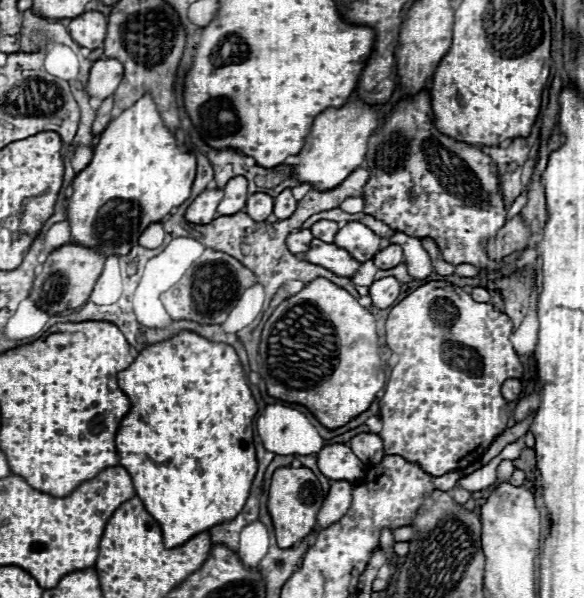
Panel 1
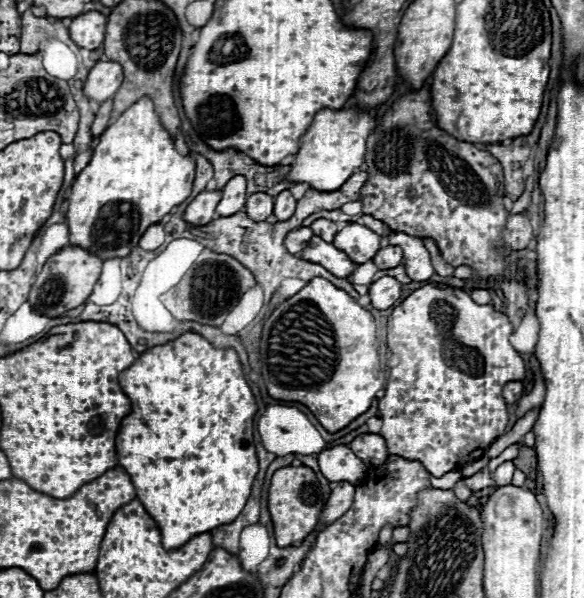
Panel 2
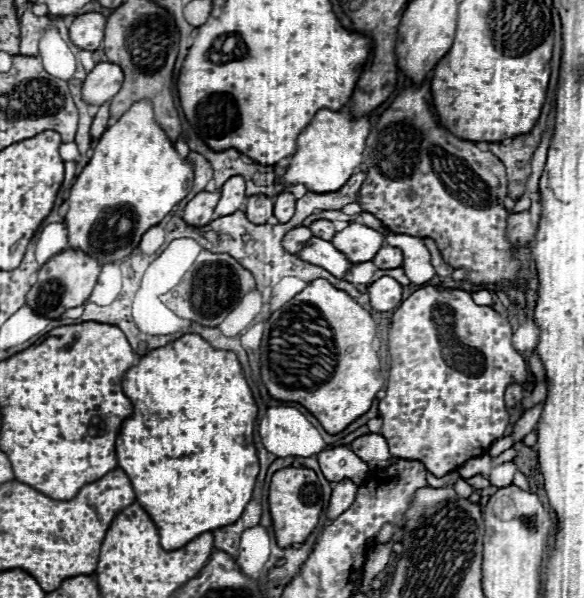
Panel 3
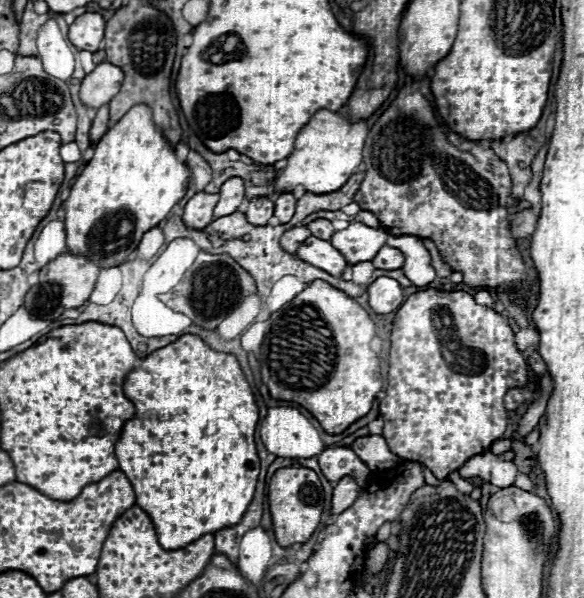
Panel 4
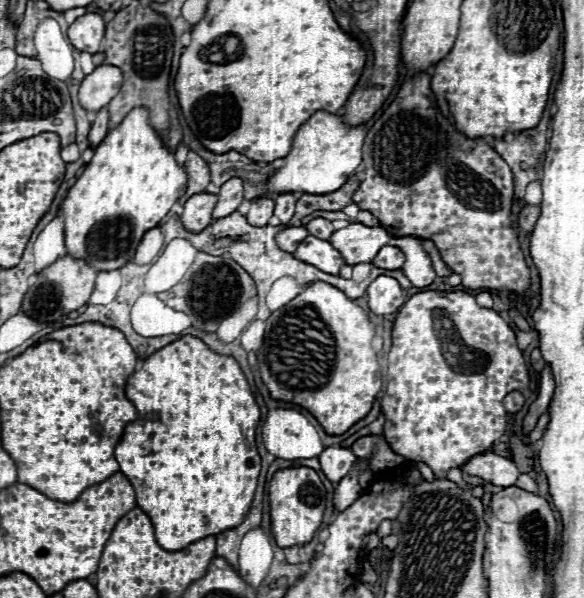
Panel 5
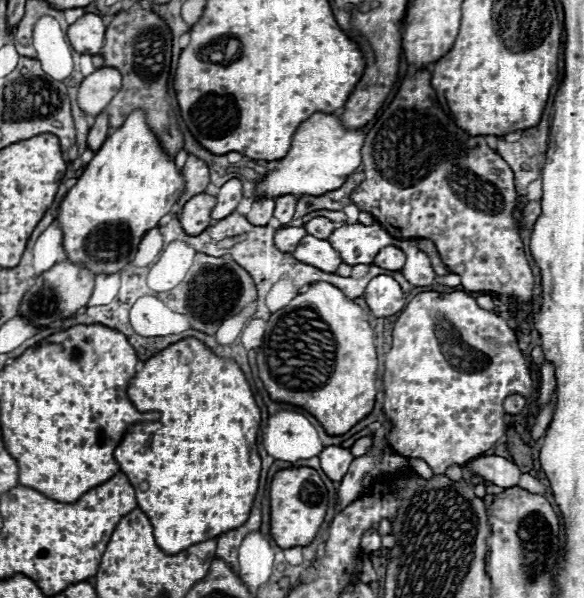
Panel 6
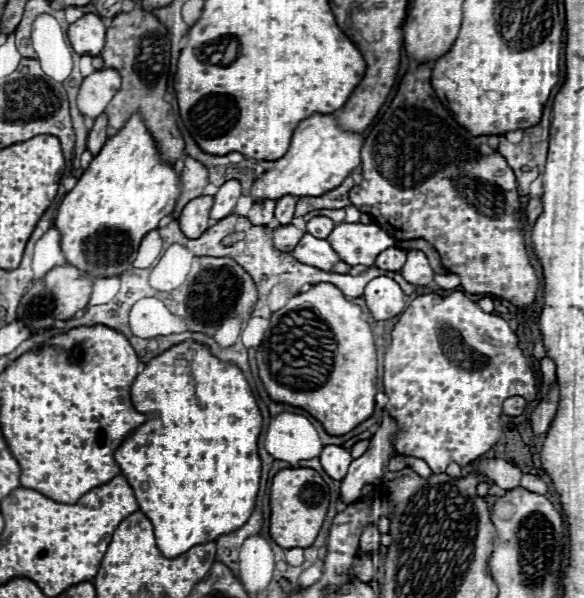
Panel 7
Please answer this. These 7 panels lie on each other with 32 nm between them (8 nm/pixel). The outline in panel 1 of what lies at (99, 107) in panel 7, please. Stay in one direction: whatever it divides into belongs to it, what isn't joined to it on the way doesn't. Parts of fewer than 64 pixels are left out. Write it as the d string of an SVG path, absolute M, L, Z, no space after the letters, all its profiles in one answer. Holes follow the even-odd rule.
M100 58L94 62L90 70L90 78L86 84L86 94L106 100L116 92L122 80L122 64L112 58Z

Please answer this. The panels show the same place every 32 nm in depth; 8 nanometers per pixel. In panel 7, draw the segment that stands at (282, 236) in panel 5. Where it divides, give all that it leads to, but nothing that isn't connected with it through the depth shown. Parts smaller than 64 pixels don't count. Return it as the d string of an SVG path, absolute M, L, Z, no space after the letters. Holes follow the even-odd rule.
M288 224L284 228L274 228L272 230L272 242L274 248L282 250L282 252L292 252L292 248L296 248L296 244L300 242L300 236L304 236L304 232L300 232L296 226Z

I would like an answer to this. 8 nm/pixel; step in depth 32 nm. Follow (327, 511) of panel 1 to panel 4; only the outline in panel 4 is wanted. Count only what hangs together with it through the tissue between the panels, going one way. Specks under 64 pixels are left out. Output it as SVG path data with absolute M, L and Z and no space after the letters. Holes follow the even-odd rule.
M354 476L342 478L332 494L332 514L344 512L344 508L348 508L358 498L358 492L360 492L360 486L356 486Z

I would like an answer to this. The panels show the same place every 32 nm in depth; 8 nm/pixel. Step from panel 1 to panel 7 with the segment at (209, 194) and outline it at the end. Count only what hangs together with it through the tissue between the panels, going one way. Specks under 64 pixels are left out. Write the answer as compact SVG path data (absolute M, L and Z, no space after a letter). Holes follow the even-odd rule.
M200 196L200 198L190 200L184 206L184 210L178 218L180 230L184 232L184 236L198 238L208 228L208 220L210 220L208 212L212 208L212 200L214 200L212 196Z

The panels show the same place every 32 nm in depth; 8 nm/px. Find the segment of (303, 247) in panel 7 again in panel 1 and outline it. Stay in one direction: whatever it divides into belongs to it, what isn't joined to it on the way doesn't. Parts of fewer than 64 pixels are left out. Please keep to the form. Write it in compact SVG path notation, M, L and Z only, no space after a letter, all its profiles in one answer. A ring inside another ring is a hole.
M314 238L310 242L310 250L304 252L304 260L312 262L312 264L320 264L326 270L330 270L330 272L334 272L336 276L342 276L342 278L354 276L356 270L360 268L360 262L356 262L346 250L342 250L334 244L322 242L318 238Z

